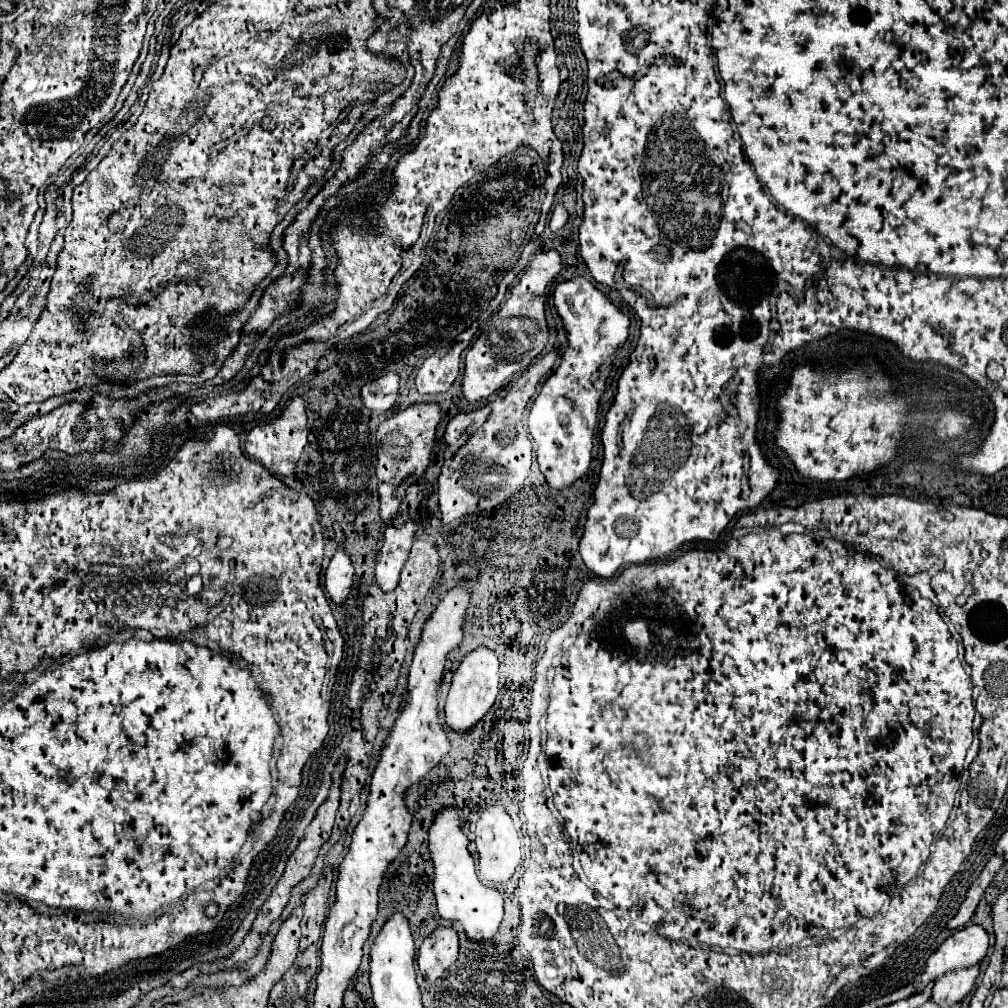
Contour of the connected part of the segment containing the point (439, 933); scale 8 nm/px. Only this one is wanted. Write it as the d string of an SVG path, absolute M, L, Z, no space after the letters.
M438 927L418 949L418 969L432 983L458 959L458 931L454 927Z

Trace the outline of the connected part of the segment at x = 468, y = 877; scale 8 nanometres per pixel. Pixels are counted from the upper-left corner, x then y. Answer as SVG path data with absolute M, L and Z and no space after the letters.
M446 805L434 815L434 821L428 827L428 849L434 863L434 897L442 919L460 923L472 941L492 939L504 917L502 895L498 889L488 887L478 879L474 859L468 851L468 837L462 831L460 815L454 805Z

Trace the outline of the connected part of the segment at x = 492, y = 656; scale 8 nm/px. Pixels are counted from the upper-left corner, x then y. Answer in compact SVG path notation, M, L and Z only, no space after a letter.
M480 645L474 651L470 651L458 669L454 671L452 677L452 687L448 691L446 699L446 725L452 727L458 733L464 733L472 729L484 715L486 711L494 705L494 699L498 695L498 657L492 649Z

